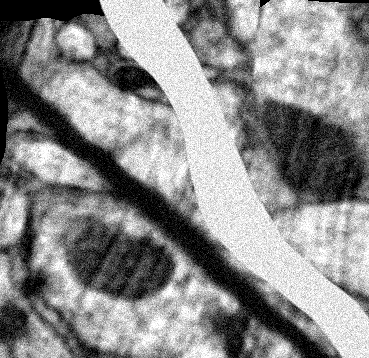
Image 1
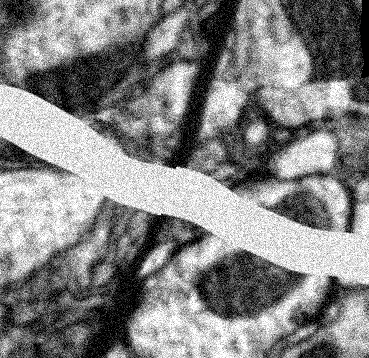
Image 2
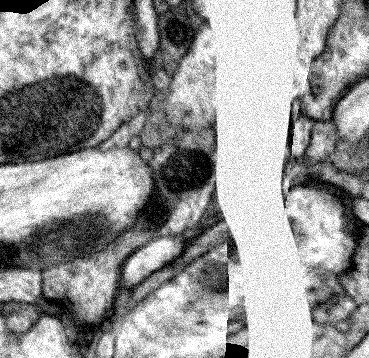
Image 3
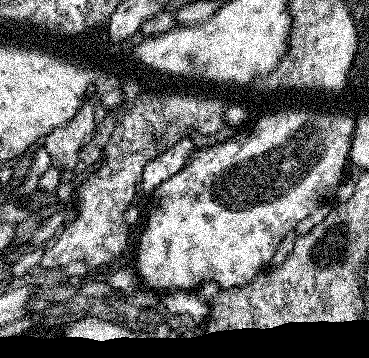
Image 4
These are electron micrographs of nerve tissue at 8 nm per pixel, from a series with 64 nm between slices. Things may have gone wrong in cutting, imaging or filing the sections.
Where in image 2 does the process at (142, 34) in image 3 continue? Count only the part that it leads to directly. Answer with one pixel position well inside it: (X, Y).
(162, 39)

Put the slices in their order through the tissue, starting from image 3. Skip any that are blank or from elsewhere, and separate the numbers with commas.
3, 1, 4, 2

